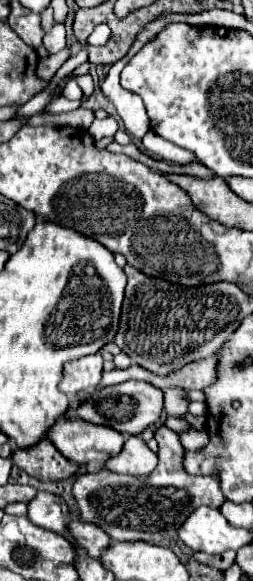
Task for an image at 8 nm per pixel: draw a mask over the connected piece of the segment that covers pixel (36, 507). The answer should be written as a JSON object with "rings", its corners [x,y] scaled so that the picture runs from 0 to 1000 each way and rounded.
{"rings":[[[150,847],[119,864],[111,864],[111,895],[134,898],[158,909],[229,916],[245,923],[261,923],[292,940],[300,933],[285,929],[285,923],[261,916],[261,902],[269,902],[269,871],[261,864],[198,847]]]}

